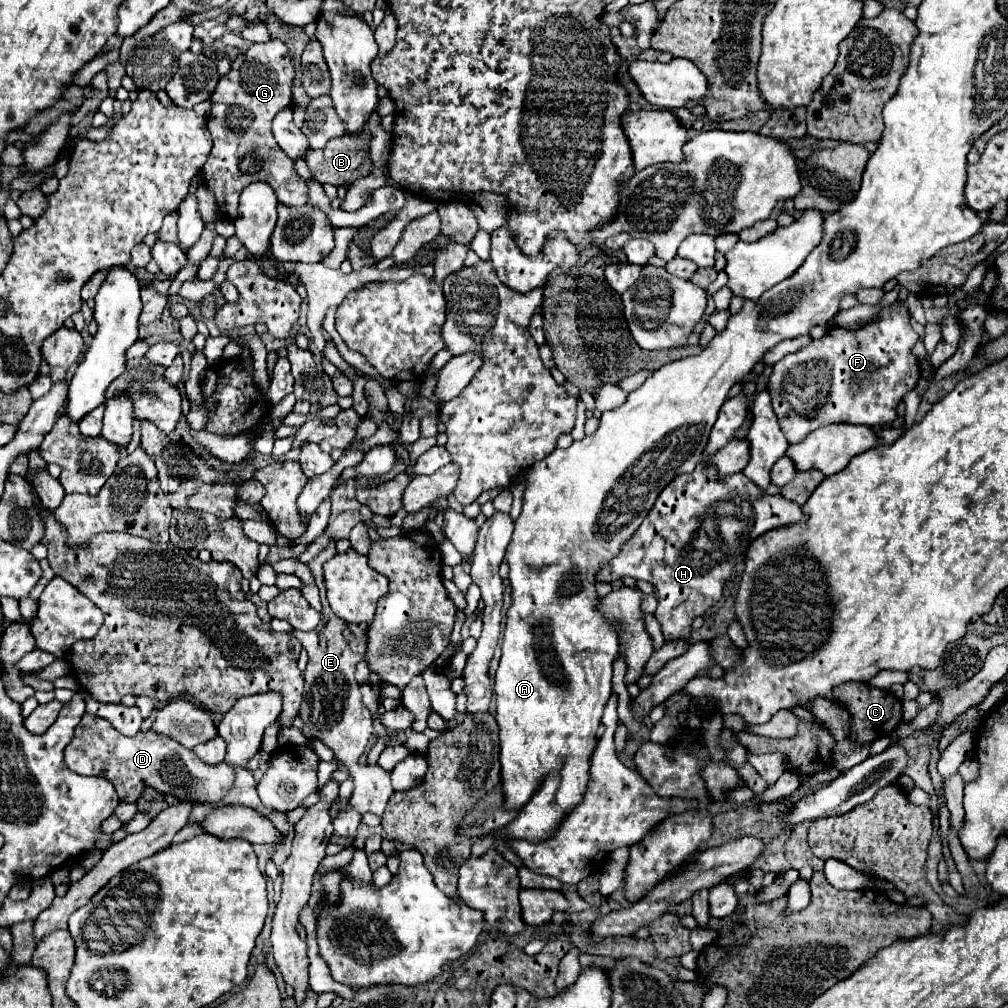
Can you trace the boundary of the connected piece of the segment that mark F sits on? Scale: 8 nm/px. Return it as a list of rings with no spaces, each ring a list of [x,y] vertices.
[[[884,308],[866,326],[856,330],[832,326],[820,340],[812,340],[808,346],[776,362],[770,376],[768,390],[786,440],[790,444],[800,442],[816,428],[828,424],[846,422],[846,424],[864,424],[864,426],[876,426],[876,424],[884,426],[888,422],[894,422],[898,402],[920,380],[920,362],[912,354],[916,342],[918,342],[918,334],[910,326],[908,310]]]

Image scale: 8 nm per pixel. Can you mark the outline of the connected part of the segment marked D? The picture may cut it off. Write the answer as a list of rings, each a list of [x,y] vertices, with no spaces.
[[[85,713],[74,732],[72,742],[64,752],[66,766],[78,774],[102,776],[110,780],[122,802],[136,802],[146,786],[158,792],[172,794],[176,798],[192,794],[196,802],[216,802],[220,800],[234,782],[234,768],[228,764],[218,764],[218,768],[208,768],[202,760],[192,756],[192,750],[168,740],[166,736],[156,736],[150,732],[138,732],[134,738],[122,736],[110,722],[96,715]]]

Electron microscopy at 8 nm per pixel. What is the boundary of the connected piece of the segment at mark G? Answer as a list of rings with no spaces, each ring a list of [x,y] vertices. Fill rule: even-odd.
[[[282,40],[252,44],[244,54],[232,62],[232,70],[220,78],[212,94],[212,110],[208,130],[212,132],[214,146],[202,168],[206,186],[216,194],[218,208],[230,220],[236,218],[238,198],[250,182],[266,182],[272,186],[278,202],[300,206],[308,202],[308,184],[296,174],[294,162],[280,152],[274,144],[272,120],[278,110],[292,106],[292,84],[296,68]]]

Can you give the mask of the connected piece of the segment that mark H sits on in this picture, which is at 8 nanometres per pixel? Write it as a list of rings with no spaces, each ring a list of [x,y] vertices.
[[[698,464],[692,474],[676,476],[660,492],[636,536],[596,574],[596,580],[612,584],[618,578],[630,576],[650,582],[658,598],[654,616],[660,622],[664,638],[668,642],[686,640],[692,620],[720,600],[732,568],[744,562],[750,542],[768,530],[796,522],[804,522],[804,512],[790,500],[768,496],[742,472],[720,478],[716,466],[704,468]]]

